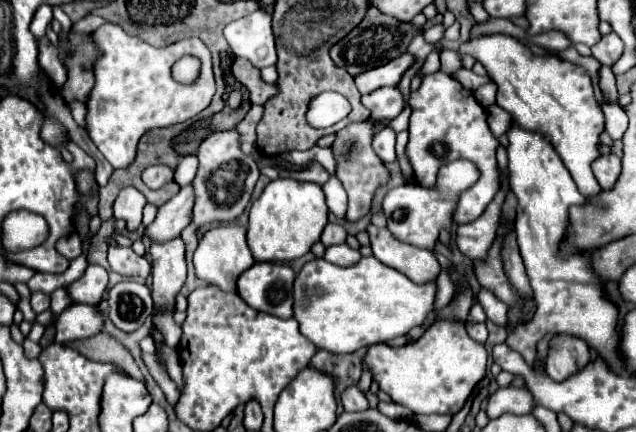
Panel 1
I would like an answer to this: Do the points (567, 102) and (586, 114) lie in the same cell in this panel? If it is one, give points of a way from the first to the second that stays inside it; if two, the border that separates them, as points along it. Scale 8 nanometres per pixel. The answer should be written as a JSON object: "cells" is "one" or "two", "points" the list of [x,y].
{"cells":"one","points":[[575,104]]}

